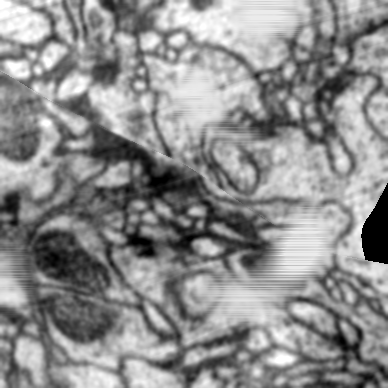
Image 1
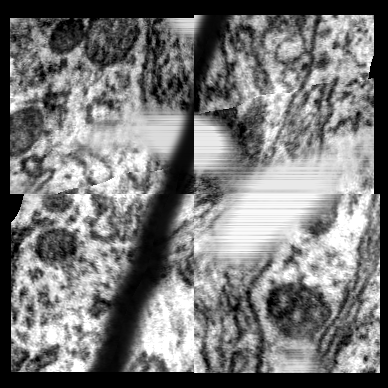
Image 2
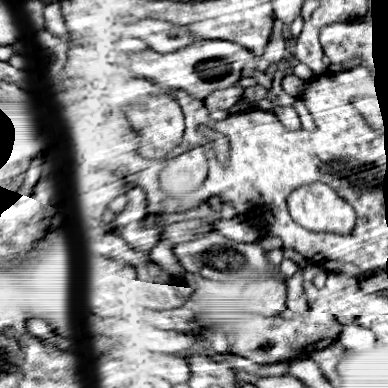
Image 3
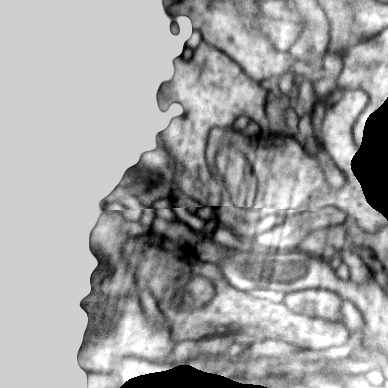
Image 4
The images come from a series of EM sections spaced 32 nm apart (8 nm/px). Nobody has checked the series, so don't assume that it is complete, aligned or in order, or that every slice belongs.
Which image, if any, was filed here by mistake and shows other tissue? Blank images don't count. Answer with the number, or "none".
2

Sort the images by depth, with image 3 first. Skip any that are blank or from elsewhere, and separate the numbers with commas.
3, 1, 4

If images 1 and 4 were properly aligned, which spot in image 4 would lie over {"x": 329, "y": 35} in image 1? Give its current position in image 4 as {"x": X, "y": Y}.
{"x": 322, "y": 46}

